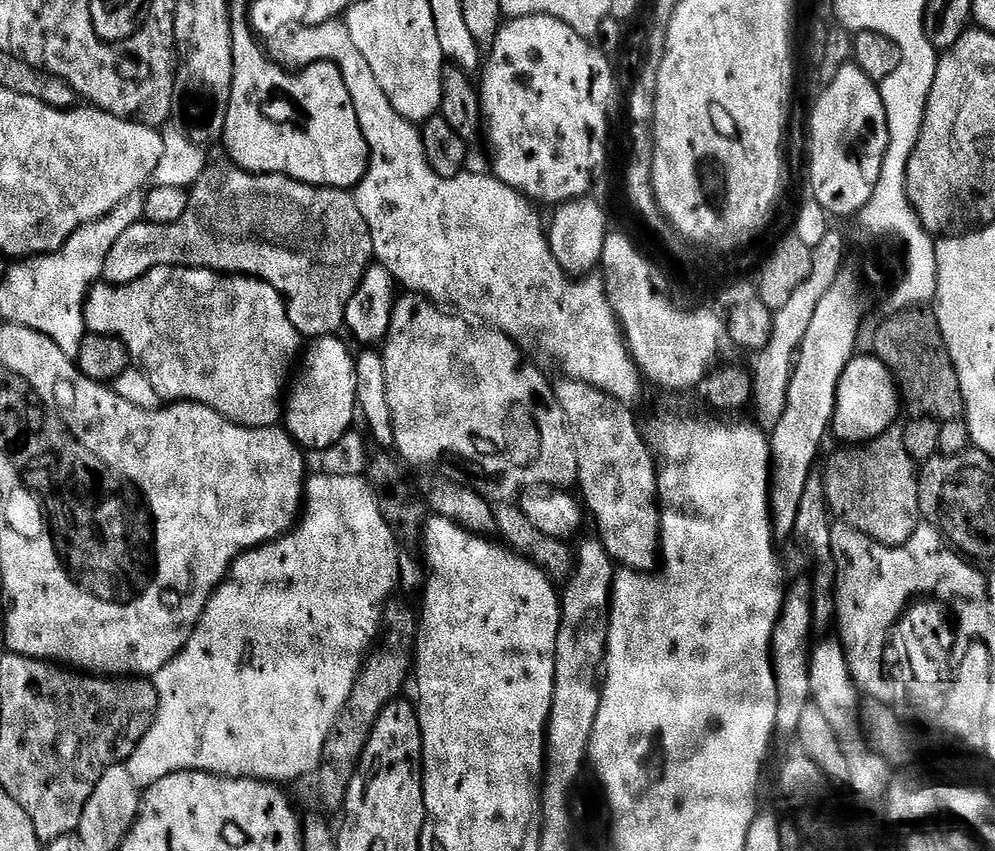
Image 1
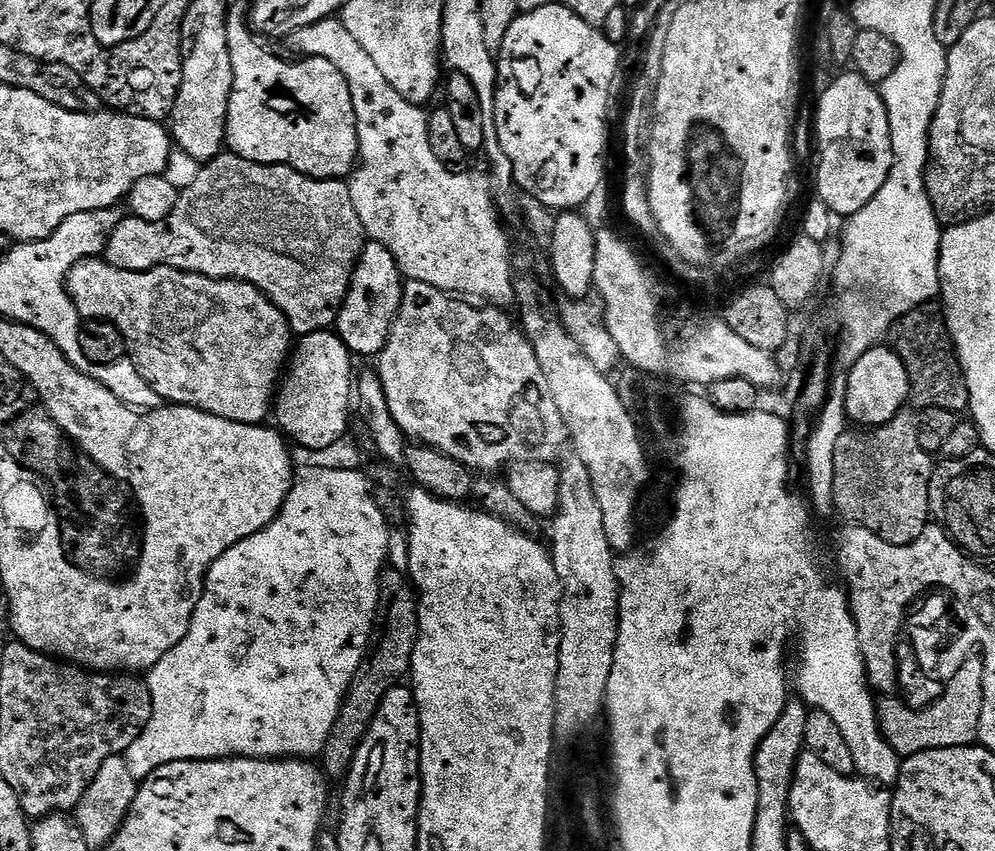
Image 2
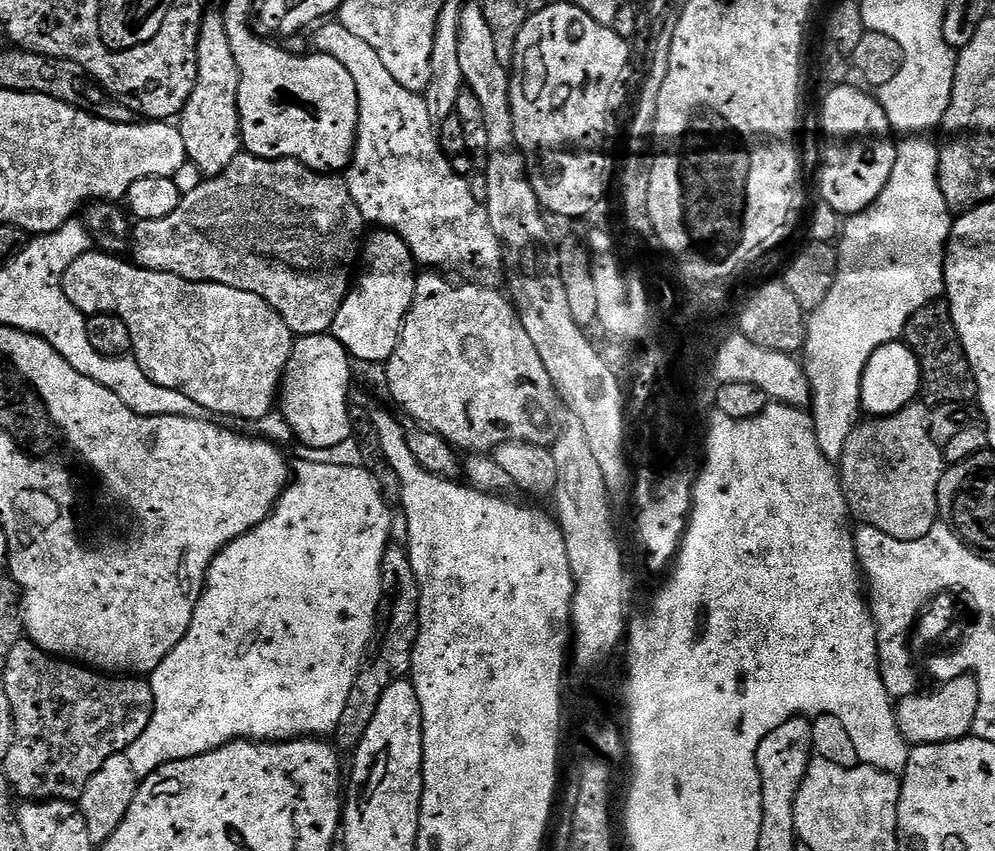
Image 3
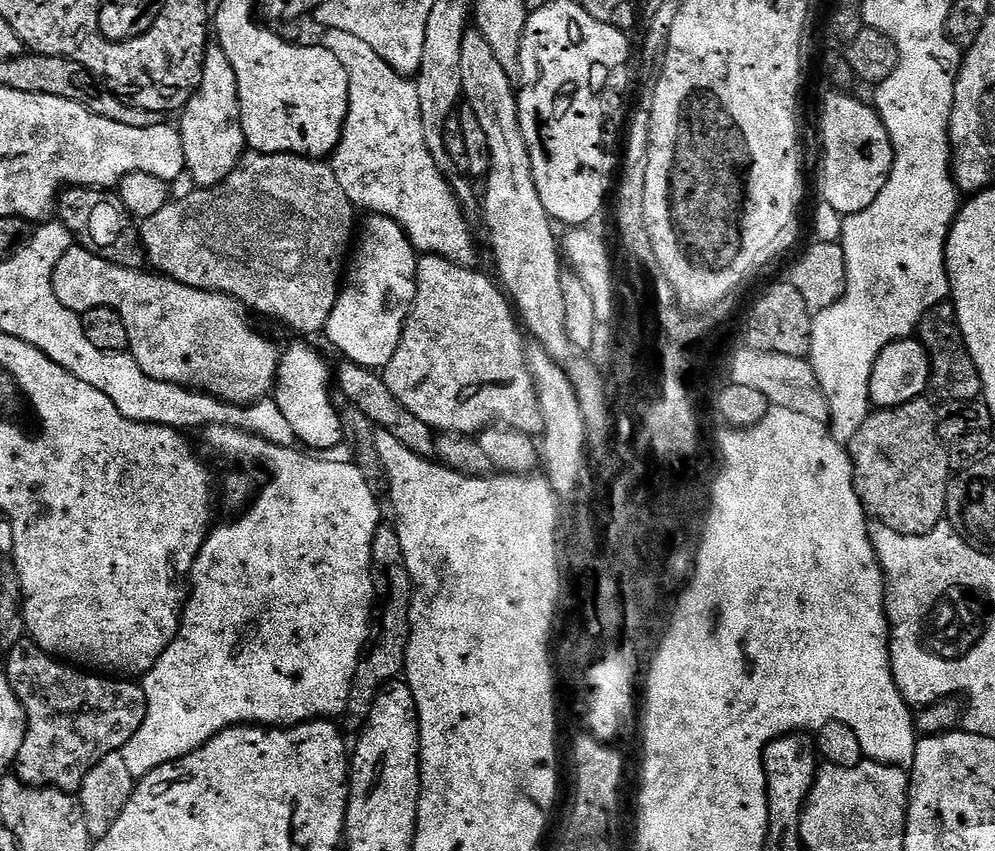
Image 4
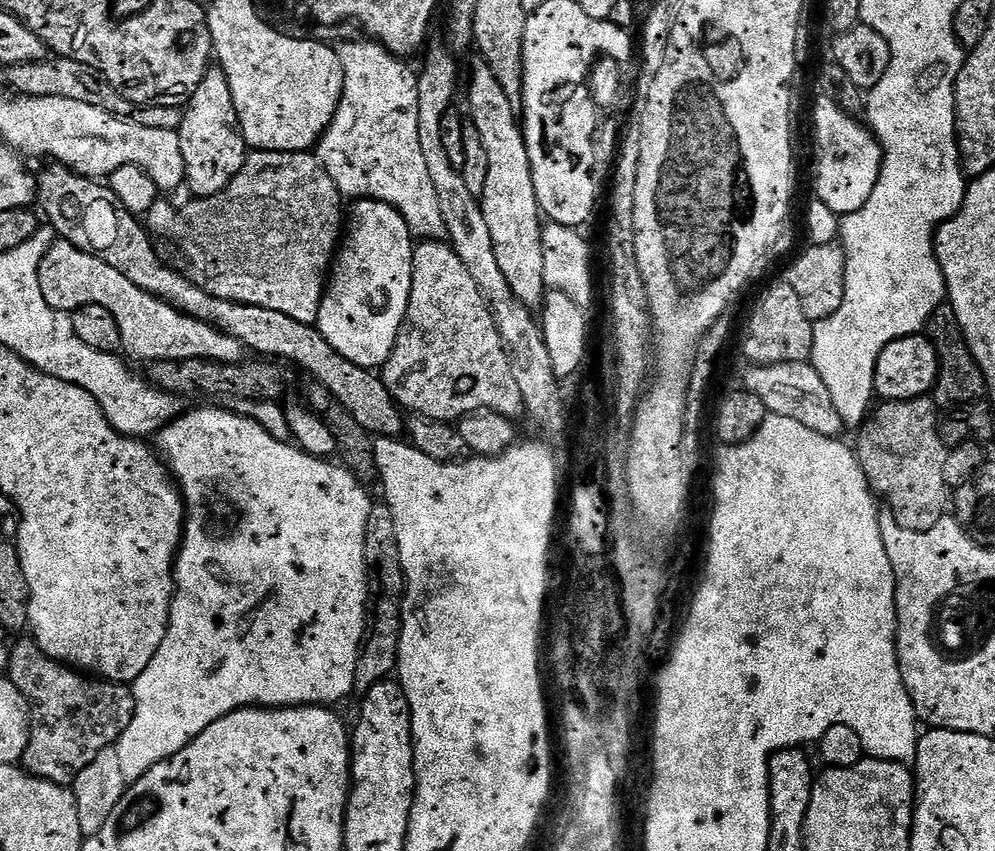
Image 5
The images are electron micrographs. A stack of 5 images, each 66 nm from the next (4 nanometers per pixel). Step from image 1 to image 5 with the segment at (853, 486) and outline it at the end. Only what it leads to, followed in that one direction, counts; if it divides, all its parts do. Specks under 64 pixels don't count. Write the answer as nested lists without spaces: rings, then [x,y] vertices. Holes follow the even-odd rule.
[[[919,396],[918,399],[912,400],[894,400],[883,401],[880,405],[871,413],[871,416],[865,421],[865,424],[859,431],[860,438],[858,440],[858,446],[856,445],[857,460],[860,463],[860,468],[863,470],[865,478],[868,480],[869,488],[879,498],[883,498],[888,502],[886,504],[887,509],[895,515],[900,516],[900,520],[904,520],[904,524],[908,524],[908,528],[928,528],[928,524],[935,524],[935,522],[944,516],[944,512],[948,505],[948,497],[950,490],[945,482],[945,466],[946,458],[948,457],[949,448],[945,441],[941,438],[939,432],[939,417],[940,412],[936,402],[928,396]]]

